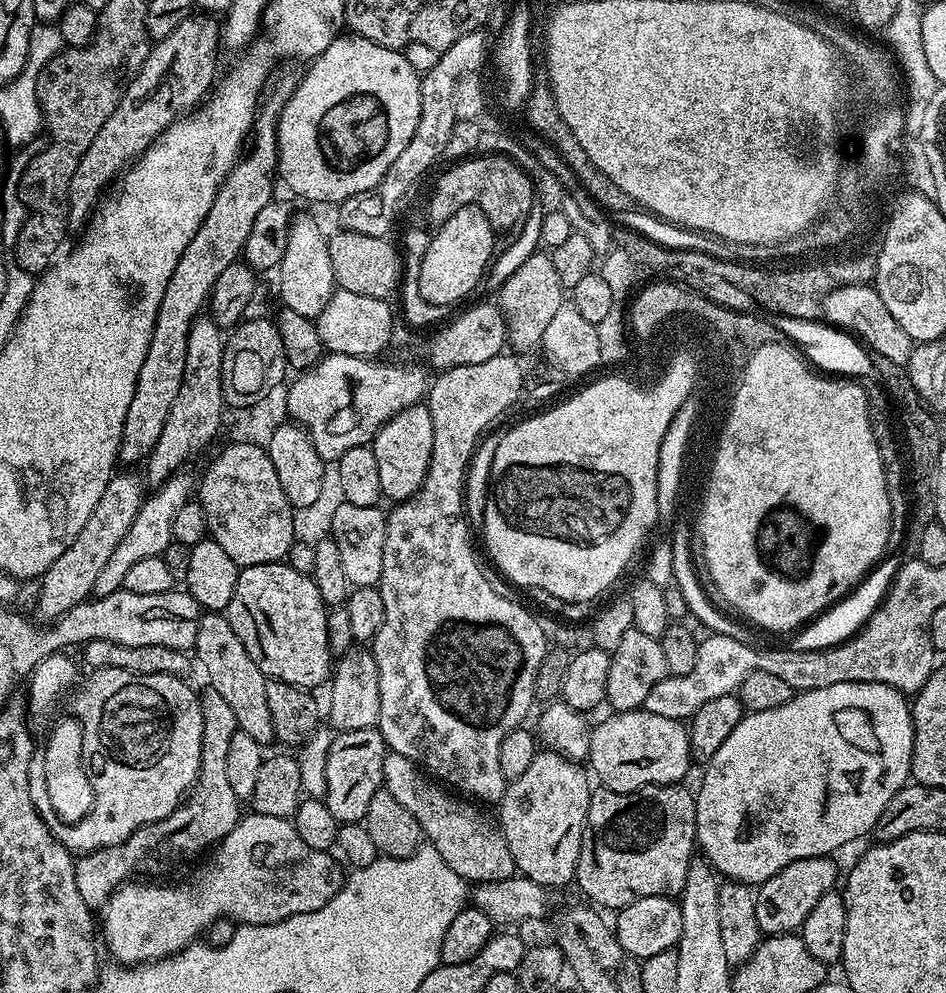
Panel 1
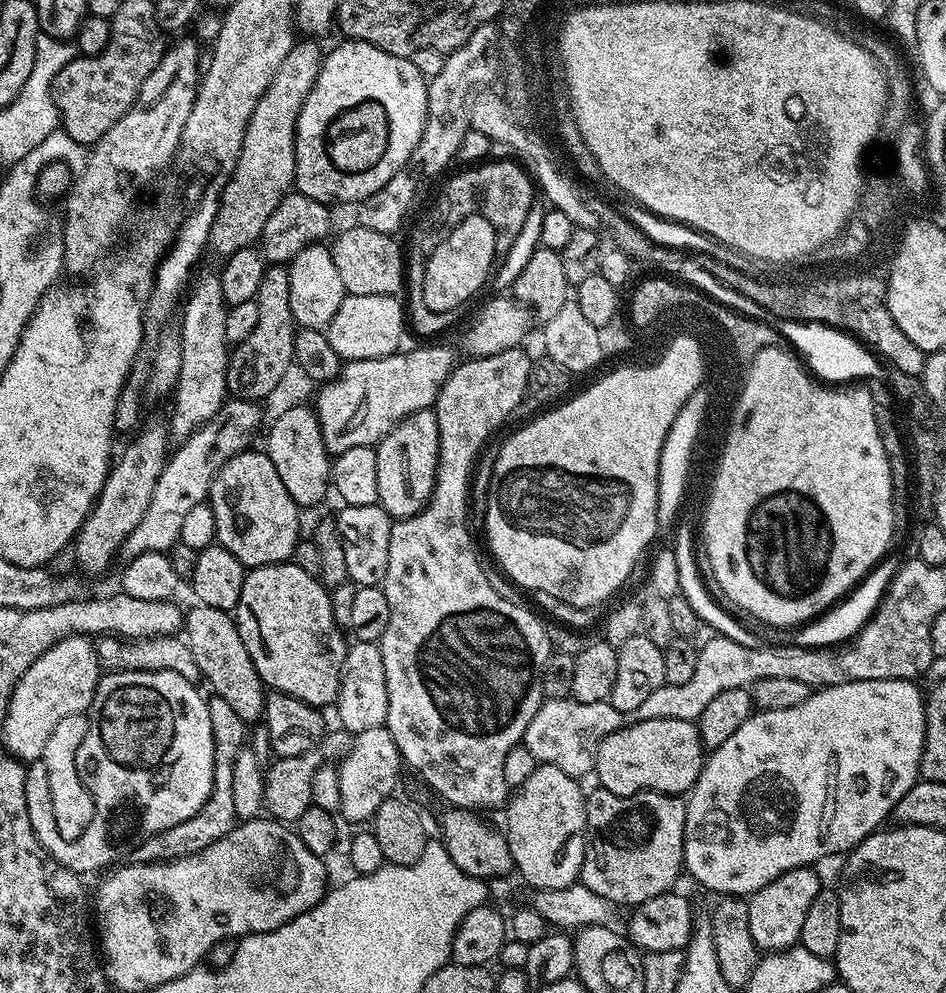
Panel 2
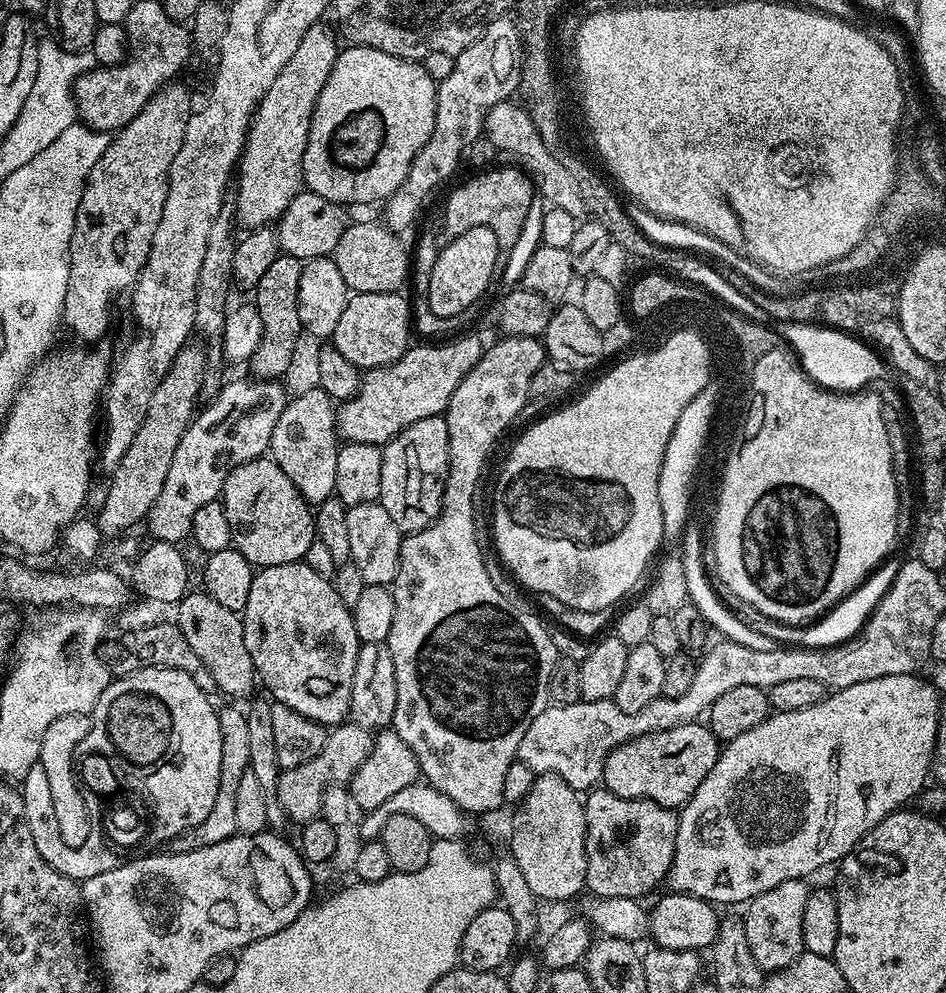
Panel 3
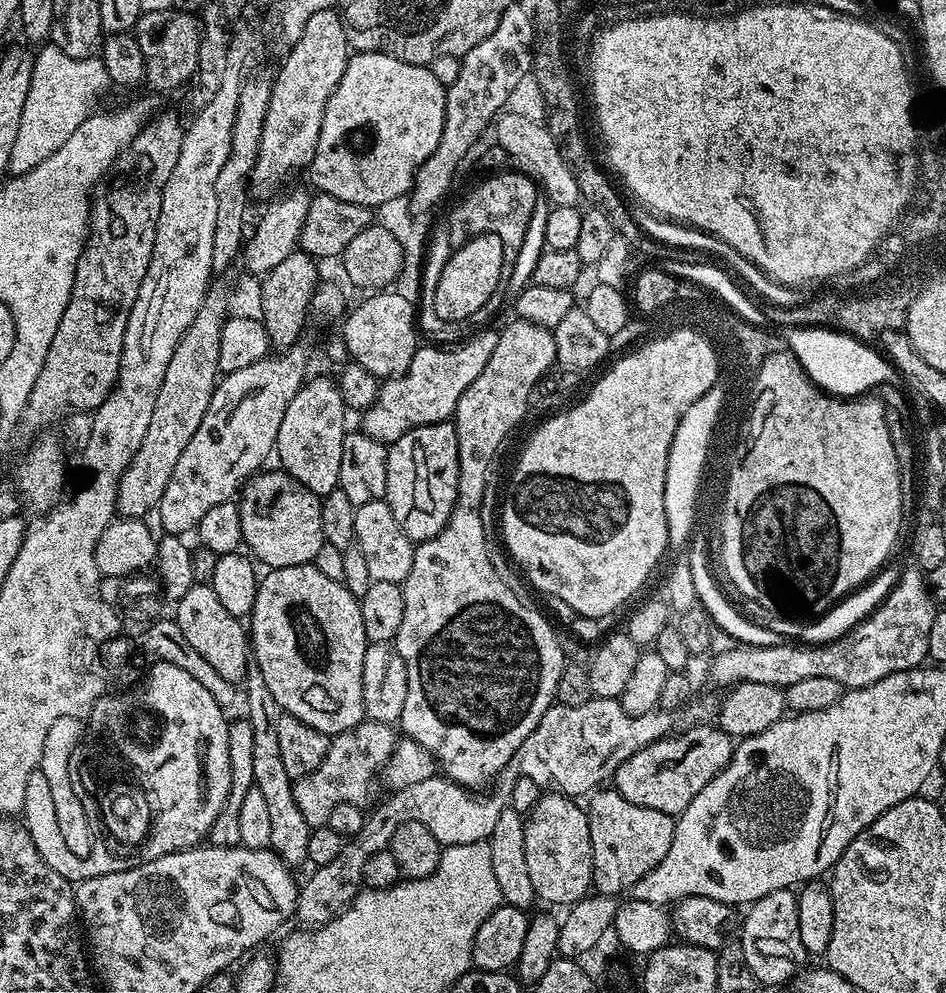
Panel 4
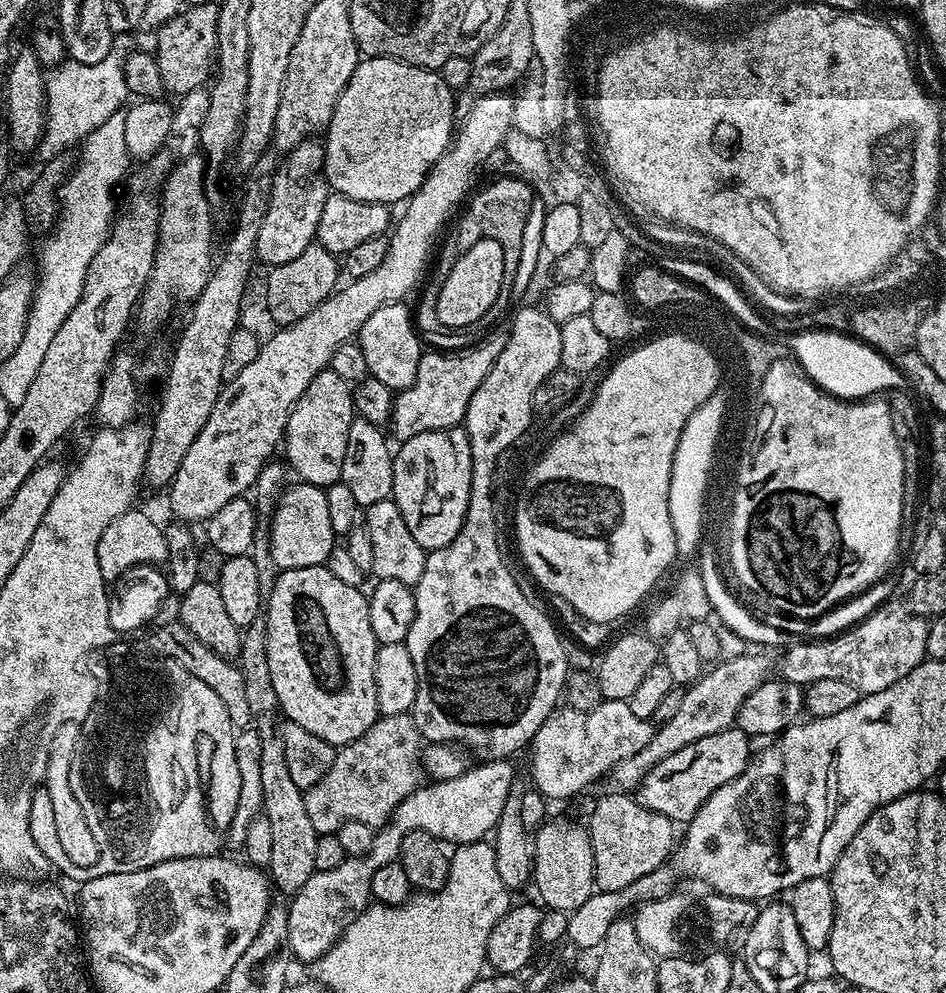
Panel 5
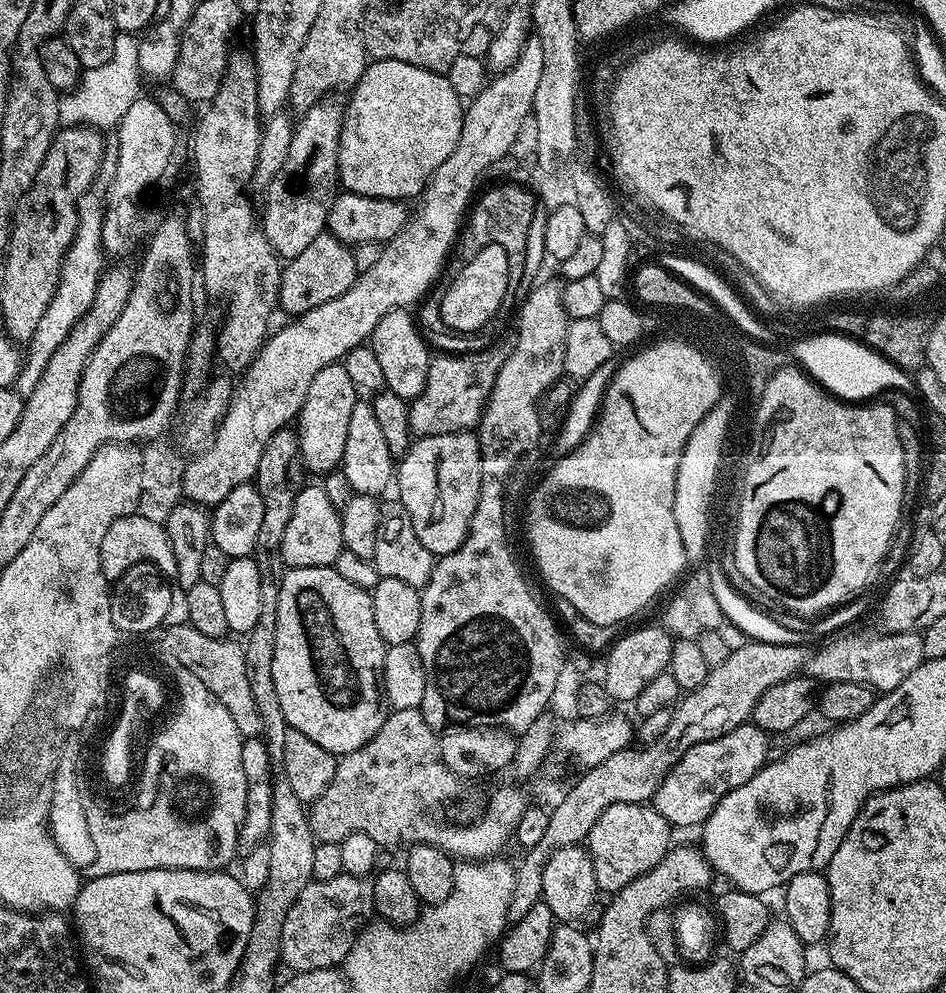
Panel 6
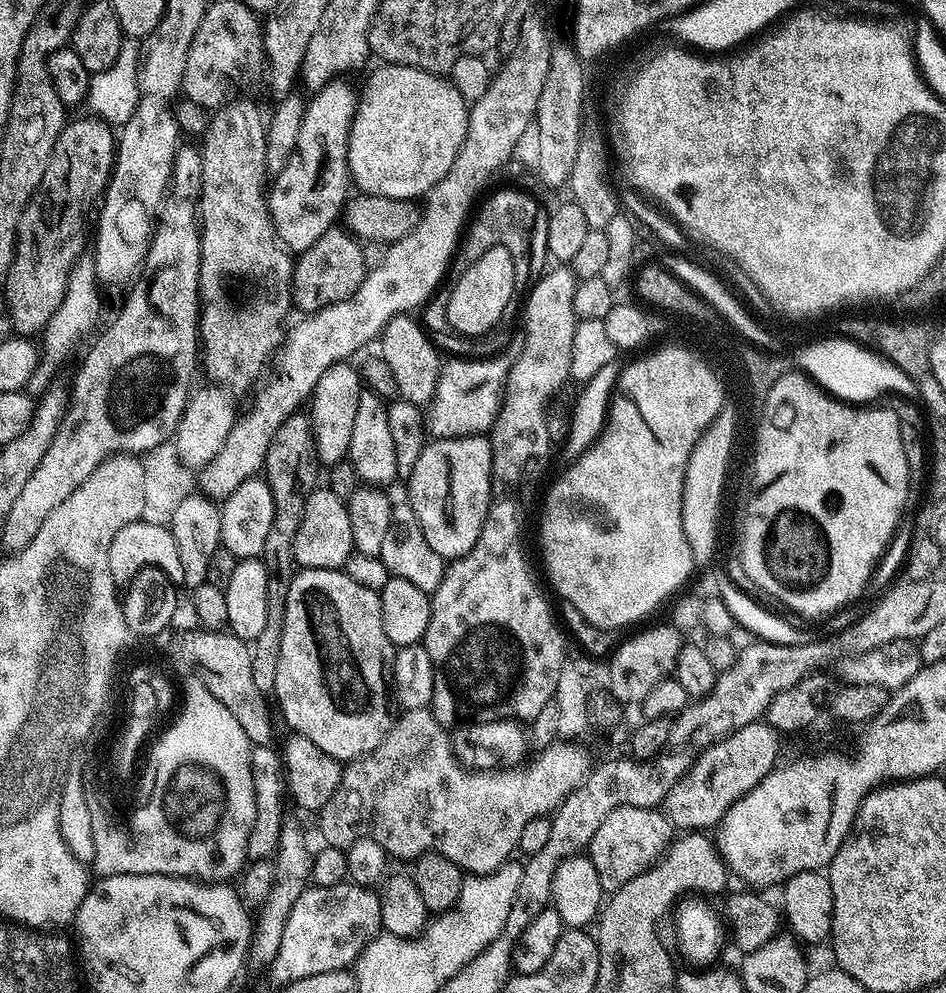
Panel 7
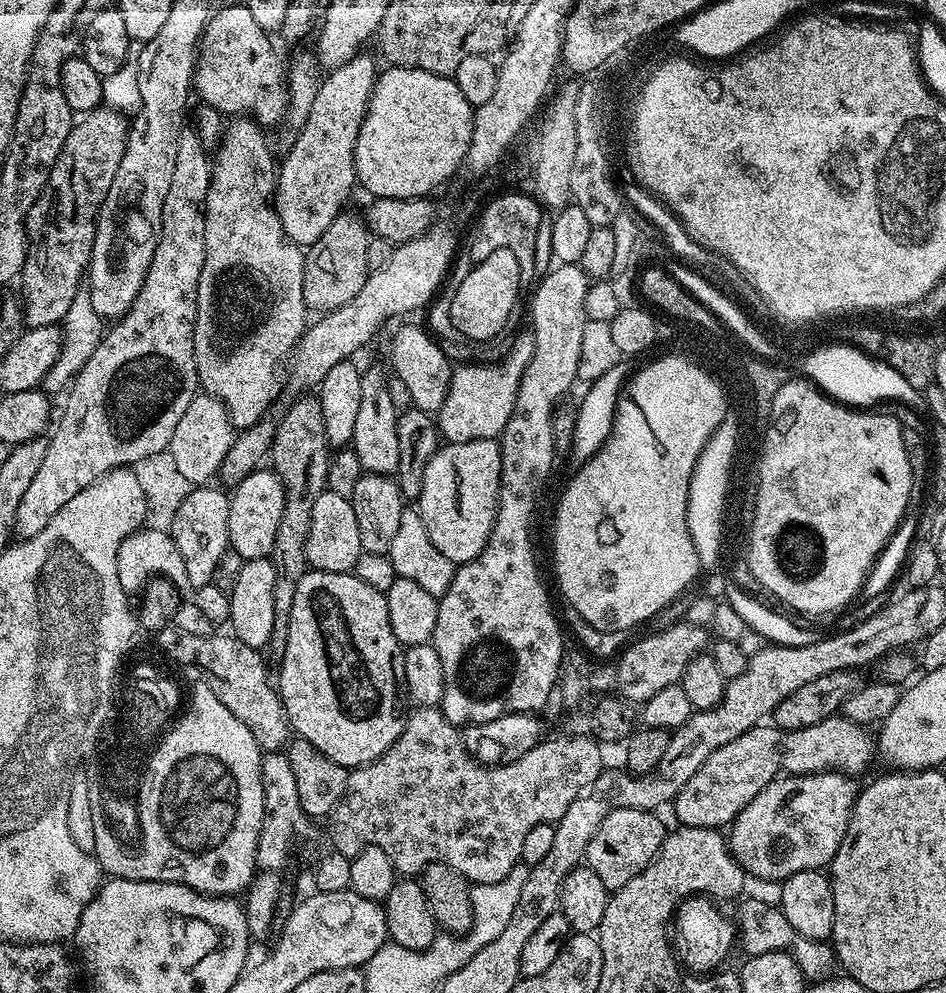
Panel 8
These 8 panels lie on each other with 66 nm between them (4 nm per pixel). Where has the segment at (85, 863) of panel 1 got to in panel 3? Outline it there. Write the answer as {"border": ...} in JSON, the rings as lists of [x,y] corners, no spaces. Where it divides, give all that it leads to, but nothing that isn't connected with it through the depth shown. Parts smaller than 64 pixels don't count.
{"border":[[[221,707],[219,713],[220,729],[222,730],[222,778],[218,786],[218,798],[214,798],[214,807],[210,809],[210,814],[206,814],[204,821],[198,822],[198,826],[194,826],[189,832],[184,832],[171,841],[170,848],[173,852],[189,852],[195,848],[210,846],[214,842],[226,842],[226,838],[237,835],[236,798],[242,774],[249,772],[250,731],[247,725],[247,711],[243,707],[241,709]]]}

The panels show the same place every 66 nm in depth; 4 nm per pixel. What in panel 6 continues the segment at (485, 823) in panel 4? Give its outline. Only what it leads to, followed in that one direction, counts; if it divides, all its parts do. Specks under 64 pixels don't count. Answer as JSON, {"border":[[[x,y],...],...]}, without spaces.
{"border":[[[345,874],[329,880],[312,880],[278,928],[281,961],[288,963],[293,973],[343,965],[352,943],[369,919],[367,916],[371,917],[373,912],[371,879]]]}

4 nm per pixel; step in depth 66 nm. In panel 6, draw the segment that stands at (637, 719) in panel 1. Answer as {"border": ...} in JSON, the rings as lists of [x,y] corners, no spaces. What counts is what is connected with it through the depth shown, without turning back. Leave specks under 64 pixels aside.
{"border":[[[745,722],[725,736],[690,746],[680,761],[668,769],[666,778],[651,798],[651,807],[662,814],[662,818],[666,818],[673,829],[695,829],[703,825],[721,798],[738,786],[750,782],[757,770],[764,767],[770,756],[768,740],[769,737],[762,729],[751,722]]]}

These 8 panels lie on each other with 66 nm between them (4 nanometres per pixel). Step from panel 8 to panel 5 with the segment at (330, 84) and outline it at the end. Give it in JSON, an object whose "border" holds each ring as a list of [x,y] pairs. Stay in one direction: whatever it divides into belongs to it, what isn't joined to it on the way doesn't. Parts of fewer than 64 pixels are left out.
{"border":[[[309,138],[285,156],[288,157],[285,160],[283,157],[276,175],[272,177],[266,218],[262,222],[262,230],[258,230],[256,259],[261,265],[275,266],[291,262],[315,241],[318,222],[322,218],[322,206],[326,206],[326,198],[330,195],[328,180],[324,176],[323,143]]]}

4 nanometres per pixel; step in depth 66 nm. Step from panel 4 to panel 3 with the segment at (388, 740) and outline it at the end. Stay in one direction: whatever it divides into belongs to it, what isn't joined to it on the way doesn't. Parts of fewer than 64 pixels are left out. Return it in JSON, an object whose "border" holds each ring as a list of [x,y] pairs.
{"border":[[[355,722],[337,724],[328,732],[322,750],[310,762],[302,766],[283,769],[280,780],[274,791],[274,797],[284,808],[287,819],[296,826],[303,826],[320,816],[320,807],[324,790],[329,784],[344,784],[351,781],[355,774],[366,762],[372,752],[373,733]]]}

